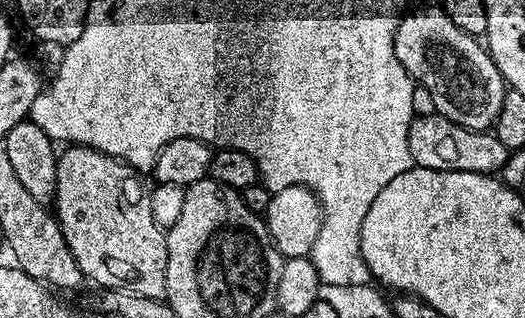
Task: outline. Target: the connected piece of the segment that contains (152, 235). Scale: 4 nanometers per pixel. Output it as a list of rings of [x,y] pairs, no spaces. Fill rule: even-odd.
[[[70,144],[65,147],[66,151],[58,154],[58,167],[56,168],[56,192],[52,203],[53,213],[58,220],[58,227],[62,230],[64,240],[68,244],[68,248],[72,252],[72,256],[76,260],[76,264],[83,272],[87,279],[90,278],[98,285],[98,288],[107,290],[127,290],[133,294],[140,296],[148,296],[149,298],[165,299],[166,297],[166,235],[161,226],[156,224],[156,220],[152,220],[152,204],[147,187],[142,187],[139,175],[131,166],[121,162],[119,158],[108,156],[104,152],[94,150],[90,146],[80,146]]]

